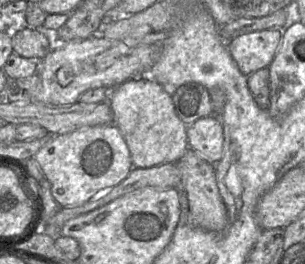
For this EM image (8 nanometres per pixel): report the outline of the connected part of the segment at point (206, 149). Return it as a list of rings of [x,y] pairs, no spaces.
[[[218,116],[199,118],[186,126],[188,147],[212,164],[216,164],[223,153],[224,134]]]

